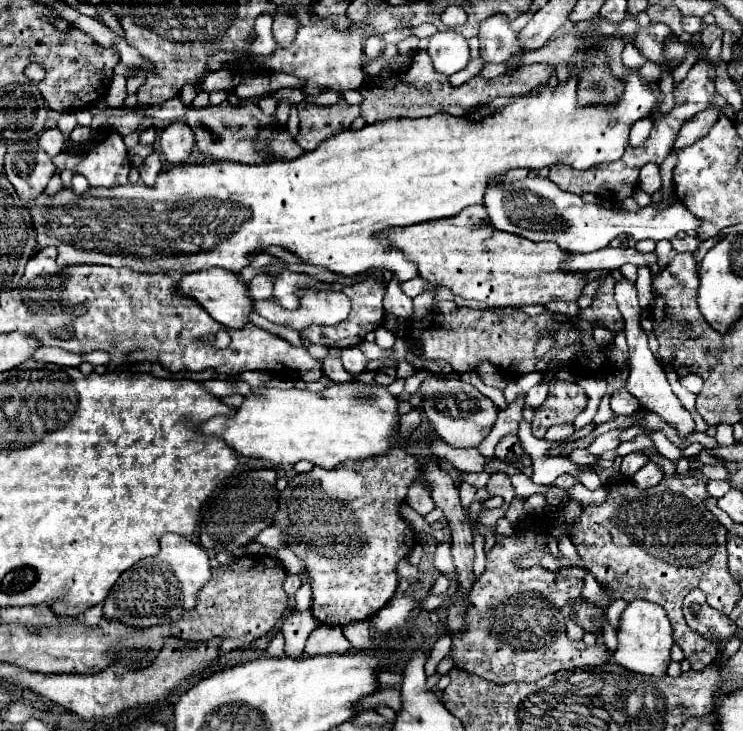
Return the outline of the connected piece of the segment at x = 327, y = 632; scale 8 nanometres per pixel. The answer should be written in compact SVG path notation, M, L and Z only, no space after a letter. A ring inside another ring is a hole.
M322 625L306 641L306 655L326 655L346 651L352 651L352 645L344 639L340 627Z

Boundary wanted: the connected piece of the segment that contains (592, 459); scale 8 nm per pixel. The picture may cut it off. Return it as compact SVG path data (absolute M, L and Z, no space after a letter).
M574 449L568 458L578 465L594 465L596 464L596 456L583 451L583 449Z

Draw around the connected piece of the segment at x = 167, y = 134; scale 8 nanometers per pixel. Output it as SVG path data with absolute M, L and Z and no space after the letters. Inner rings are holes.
M186 121L170 123L160 135L160 149L168 163L184 163L194 149L194 133Z

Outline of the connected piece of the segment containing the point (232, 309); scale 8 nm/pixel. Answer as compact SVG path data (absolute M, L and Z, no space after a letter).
M202 269L196 273L186 273L180 281L178 281L178 293L184 297L192 297L198 301L200 307L204 307L204 311L218 321L224 327L242 327L248 321L248 315L252 309L252 299L248 297L248 289L242 283L242 279L238 275L232 275L230 271L222 271L222 269Z

